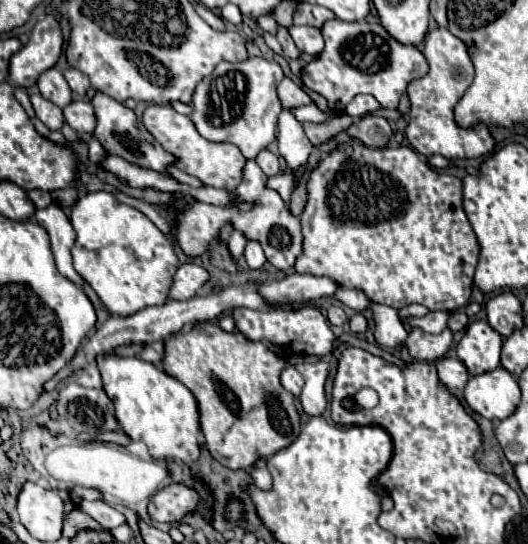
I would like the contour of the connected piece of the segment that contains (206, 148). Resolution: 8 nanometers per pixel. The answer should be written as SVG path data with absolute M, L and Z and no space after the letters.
M169 104L148 106L144 110L142 122L144 122L146 130L162 144L162 148L166 148L166 152L170 152L178 158L176 166L182 172L192 174L192 176L200 178L206 186L214 186L214 188L234 190L242 182L242 170L246 164L246 158L242 156L242 152L234 144L210 142L210 140L202 138L196 130L194 122L188 116L178 114Z

